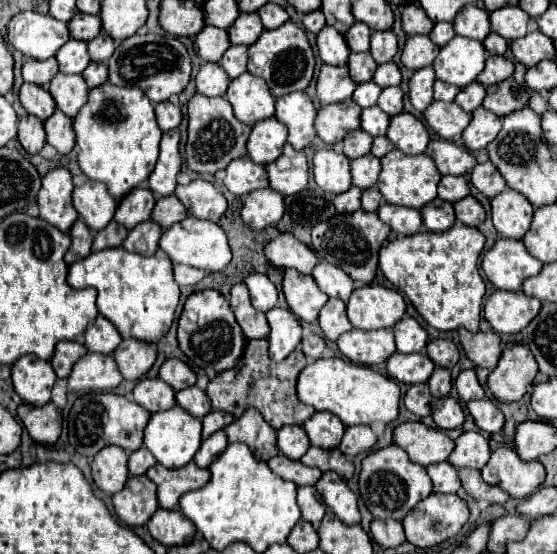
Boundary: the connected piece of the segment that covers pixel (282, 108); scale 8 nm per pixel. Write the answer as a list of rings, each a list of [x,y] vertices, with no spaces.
[[[293,92],[289,96],[277,98],[275,118],[287,126],[287,142],[295,150],[303,150],[315,138],[315,116],[317,110],[313,108],[313,102],[305,92]]]

